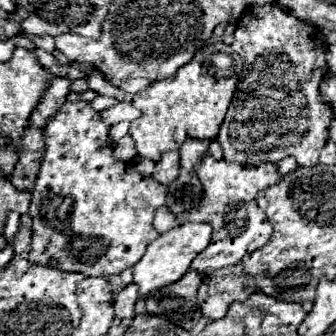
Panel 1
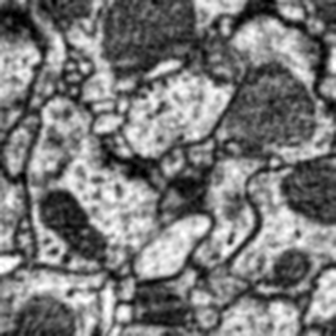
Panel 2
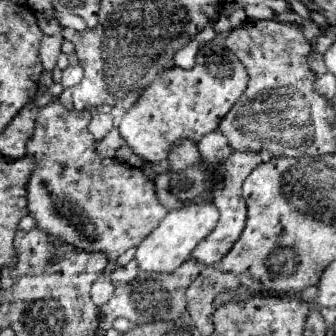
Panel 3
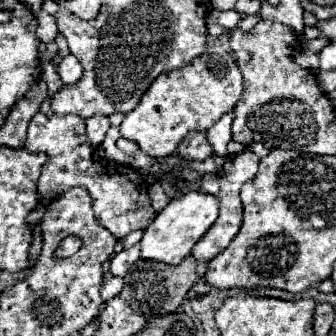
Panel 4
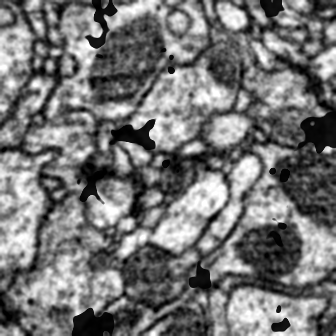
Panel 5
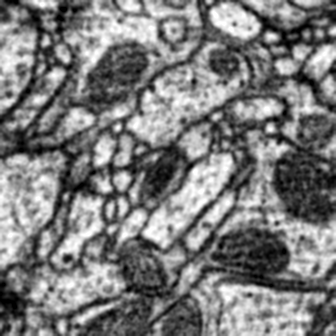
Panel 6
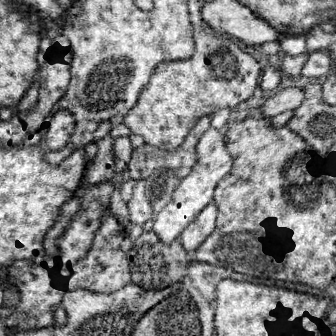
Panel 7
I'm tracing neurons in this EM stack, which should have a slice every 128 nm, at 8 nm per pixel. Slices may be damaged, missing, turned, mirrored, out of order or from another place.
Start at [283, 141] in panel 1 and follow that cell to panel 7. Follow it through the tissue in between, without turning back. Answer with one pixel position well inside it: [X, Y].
[324, 125]

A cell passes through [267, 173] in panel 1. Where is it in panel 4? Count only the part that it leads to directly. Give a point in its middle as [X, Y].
[238, 170]

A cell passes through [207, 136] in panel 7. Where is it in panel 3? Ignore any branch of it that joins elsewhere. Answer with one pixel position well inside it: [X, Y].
[164, 251]

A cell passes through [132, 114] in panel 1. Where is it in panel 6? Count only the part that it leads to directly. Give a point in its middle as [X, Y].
[105, 147]

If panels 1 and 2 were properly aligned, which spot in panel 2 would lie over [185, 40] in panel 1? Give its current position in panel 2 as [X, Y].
[179, 38]

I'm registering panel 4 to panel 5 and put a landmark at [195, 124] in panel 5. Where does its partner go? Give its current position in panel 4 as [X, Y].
[193, 123]

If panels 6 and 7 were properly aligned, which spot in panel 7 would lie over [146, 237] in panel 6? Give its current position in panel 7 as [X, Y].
[153, 235]

